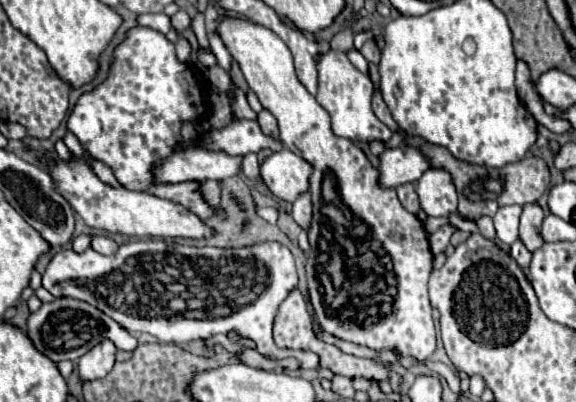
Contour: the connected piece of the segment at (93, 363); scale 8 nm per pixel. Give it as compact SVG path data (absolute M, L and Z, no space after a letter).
M99 343L97 347L93 347L93 351L87 351L77 363L79 379L81 381L103 379L113 369L115 353L117 349L113 347L113 343Z

